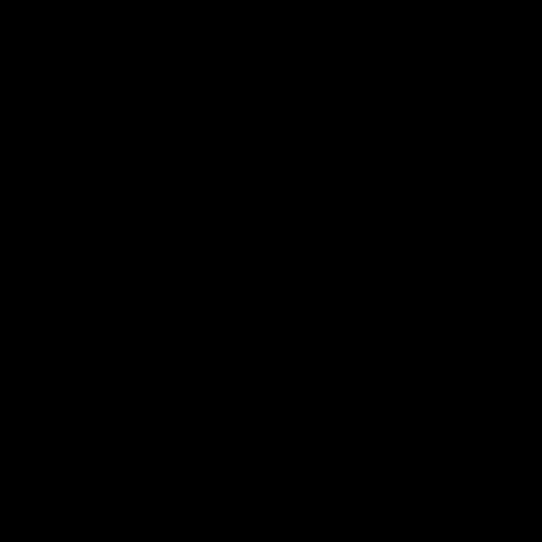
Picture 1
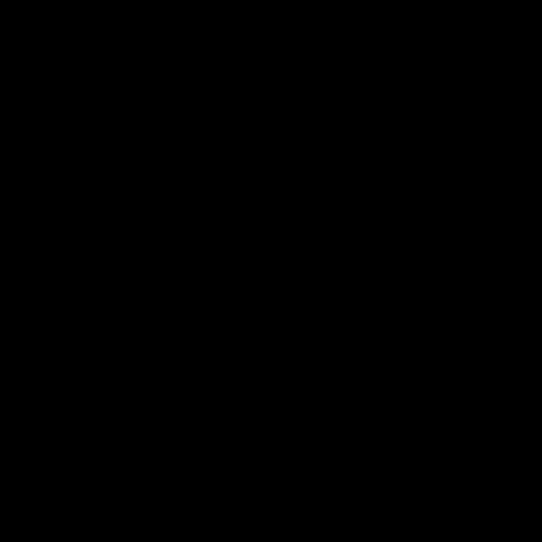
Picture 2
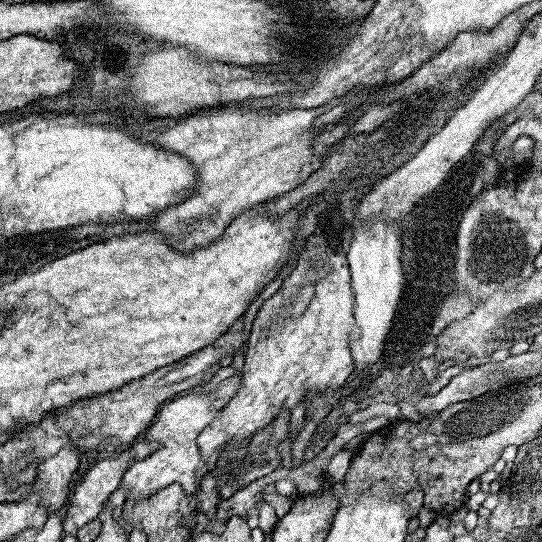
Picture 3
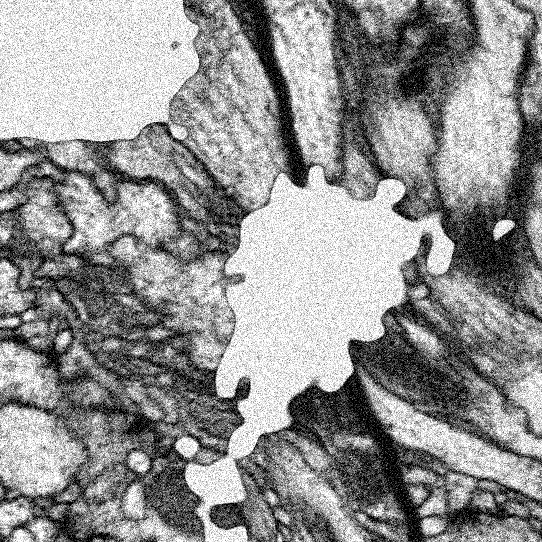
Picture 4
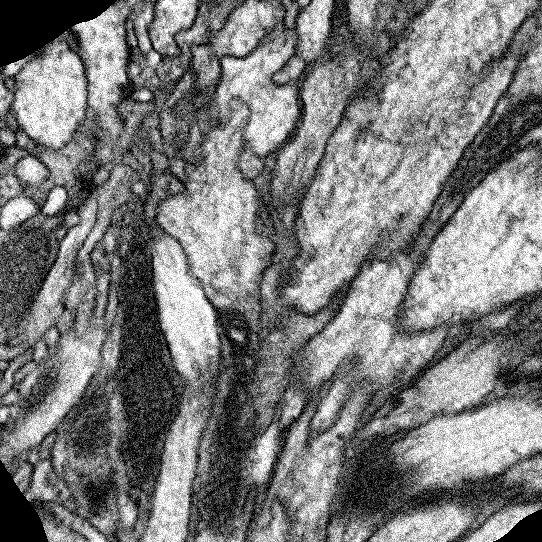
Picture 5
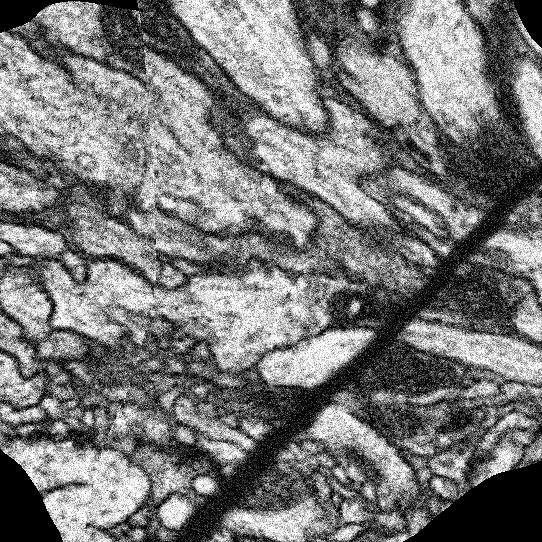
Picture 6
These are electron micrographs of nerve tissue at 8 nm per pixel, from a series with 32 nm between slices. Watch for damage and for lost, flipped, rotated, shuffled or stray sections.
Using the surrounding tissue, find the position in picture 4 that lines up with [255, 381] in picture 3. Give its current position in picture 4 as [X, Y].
[193, 271]

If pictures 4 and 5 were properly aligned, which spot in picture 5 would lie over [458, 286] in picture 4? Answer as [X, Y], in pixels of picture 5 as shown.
[322, 474]

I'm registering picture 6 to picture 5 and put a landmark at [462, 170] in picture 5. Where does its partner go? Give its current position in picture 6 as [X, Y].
[175, 50]

